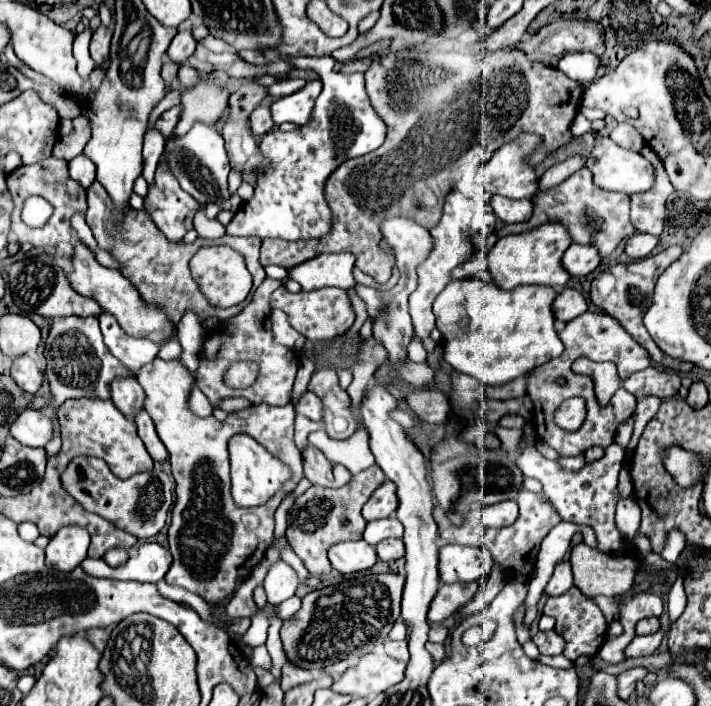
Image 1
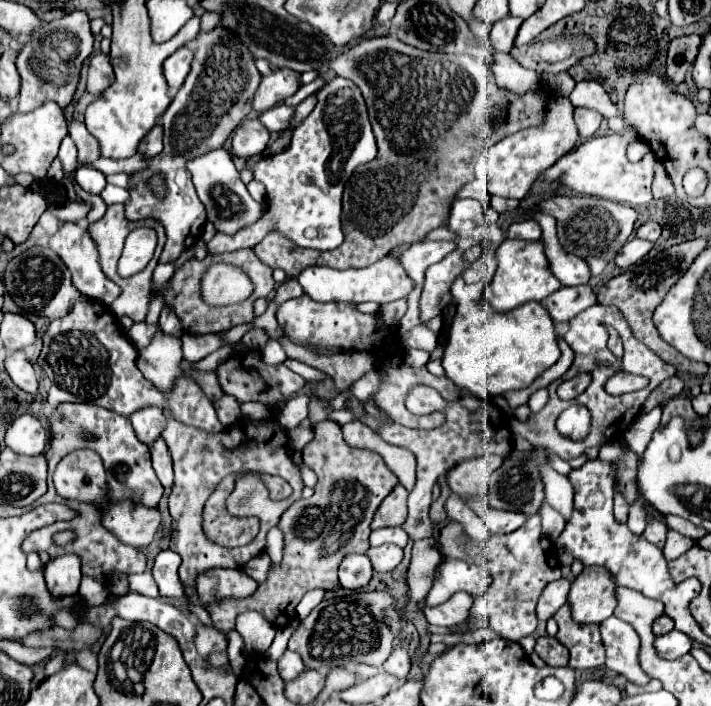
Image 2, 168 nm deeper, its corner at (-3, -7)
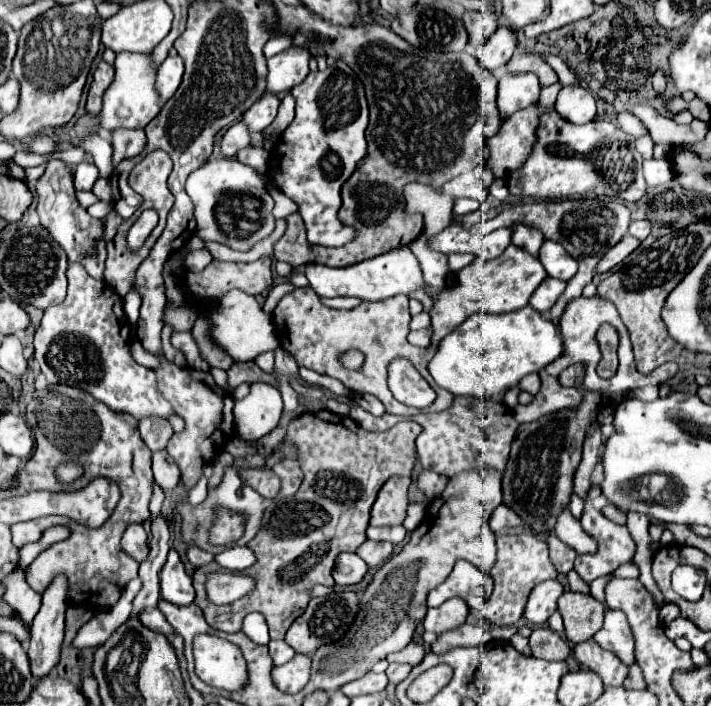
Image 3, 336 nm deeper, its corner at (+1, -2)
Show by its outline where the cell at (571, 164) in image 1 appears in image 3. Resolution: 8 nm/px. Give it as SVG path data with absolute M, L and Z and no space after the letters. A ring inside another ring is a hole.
M544 241L538 259L550 277L556 277L562 281L572 279L574 273L578 271L576 261L554 241Z

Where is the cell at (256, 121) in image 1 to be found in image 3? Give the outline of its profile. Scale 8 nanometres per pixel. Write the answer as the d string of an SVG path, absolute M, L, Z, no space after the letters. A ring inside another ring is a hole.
M240 121L224 133L222 143L220 143L220 151L224 157L234 157L246 145L250 145L250 133L248 133L248 127Z

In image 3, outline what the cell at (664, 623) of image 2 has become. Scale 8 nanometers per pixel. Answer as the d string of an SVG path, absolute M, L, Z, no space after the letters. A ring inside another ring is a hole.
M666 603L666 605L660 609L660 619L662 619L664 625L668 625L670 621L674 621L678 615L680 615L680 607L676 607L674 603Z

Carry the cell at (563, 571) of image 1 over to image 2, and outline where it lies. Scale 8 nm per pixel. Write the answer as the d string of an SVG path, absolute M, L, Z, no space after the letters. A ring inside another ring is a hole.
M560 578L560 580L554 580L552 584L548 584L548 588L544 588L544 592L538 600L538 606L536 606L538 620L552 618L552 614L562 604L566 604L568 592L570 592L570 580L566 580L566 578Z

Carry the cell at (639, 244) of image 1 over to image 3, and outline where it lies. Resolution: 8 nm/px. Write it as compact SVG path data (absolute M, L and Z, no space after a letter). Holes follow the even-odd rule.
M624 235L624 239L622 239L620 243L616 243L616 245L600 259L600 263L598 263L598 267L596 267L596 273L606 273L606 271L610 271L614 265L618 265L622 259L626 259L638 245L640 245L638 239L634 239L632 235Z

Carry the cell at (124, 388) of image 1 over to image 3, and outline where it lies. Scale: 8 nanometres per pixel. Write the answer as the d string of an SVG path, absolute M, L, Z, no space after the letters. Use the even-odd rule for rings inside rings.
M160 417L140 419L138 429L140 429L140 435L142 435L142 439L144 439L144 443L148 445L150 451L166 449L170 437L174 435L170 423L166 419L160 419Z

